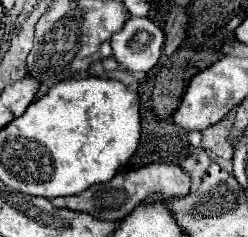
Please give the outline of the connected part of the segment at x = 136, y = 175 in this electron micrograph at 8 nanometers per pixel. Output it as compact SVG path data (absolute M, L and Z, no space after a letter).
M150 164L150 166L142 166L136 170L128 170L128 172L120 172L112 178L112 182L104 182L104 184L96 184L92 188L88 188L82 194L76 196L66 196L66 198L52 198L52 204L56 208L68 208L68 210L78 210L78 212L86 212L92 214L98 220L122 220L128 212L132 212L132 208L136 204L140 204L142 200L154 196L160 198L180 198L186 196L190 188L190 178L182 172L180 166L174 164Z

